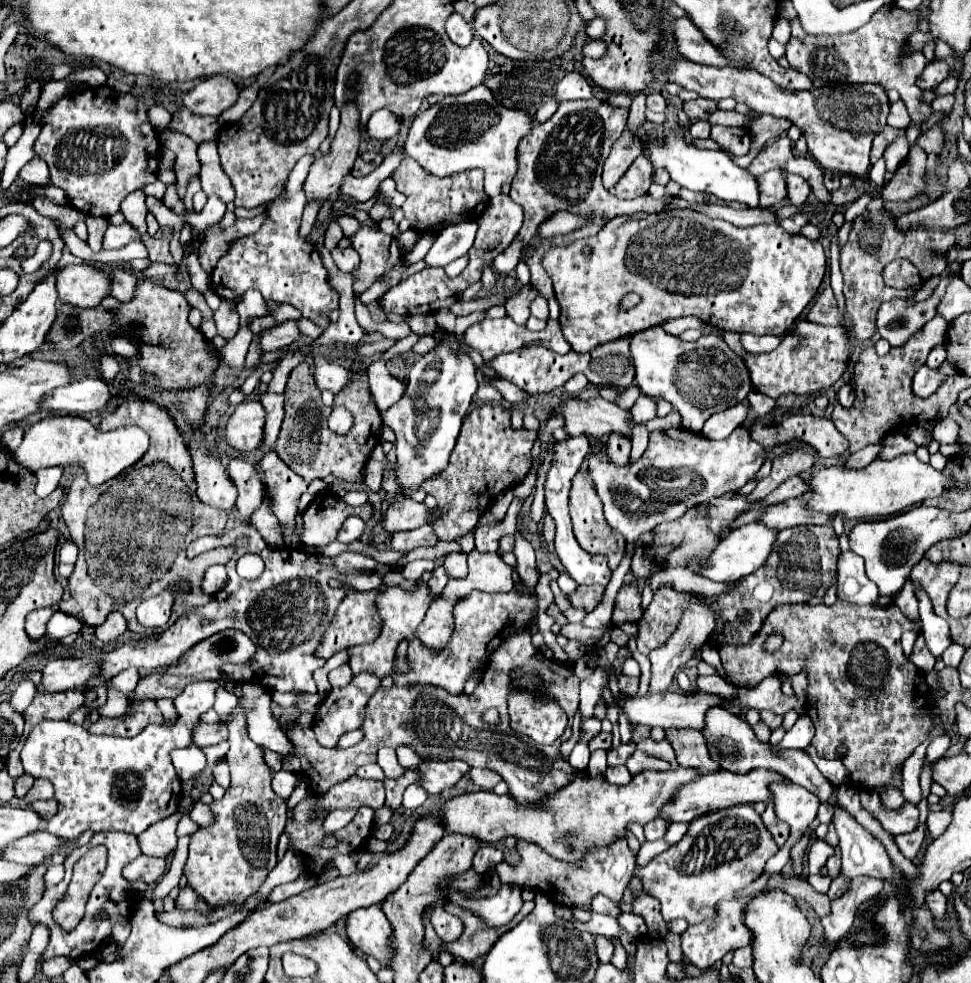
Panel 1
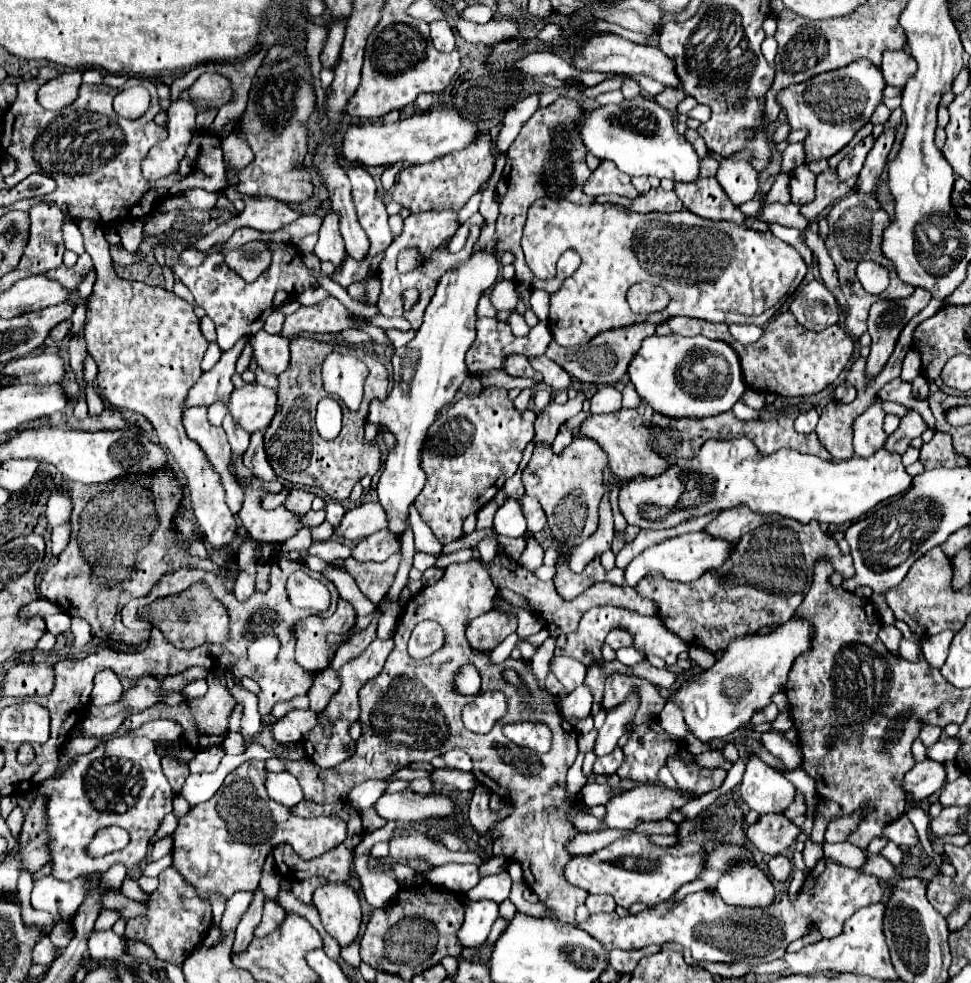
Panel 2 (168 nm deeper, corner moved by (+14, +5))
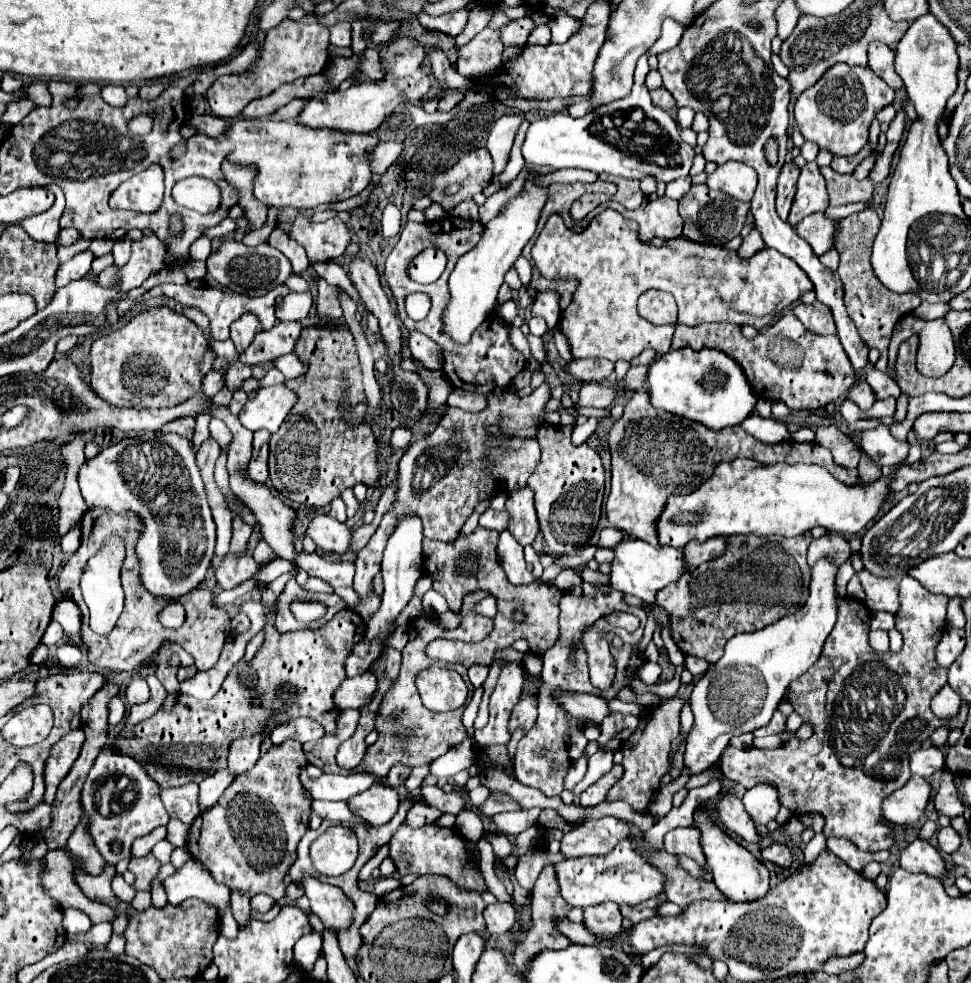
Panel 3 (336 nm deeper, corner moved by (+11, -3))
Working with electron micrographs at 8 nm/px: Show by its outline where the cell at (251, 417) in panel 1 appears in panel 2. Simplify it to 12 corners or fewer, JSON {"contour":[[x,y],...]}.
{"contour":[[258,382],[236,388],[230,414],[246,432],[266,430],[278,392]]}

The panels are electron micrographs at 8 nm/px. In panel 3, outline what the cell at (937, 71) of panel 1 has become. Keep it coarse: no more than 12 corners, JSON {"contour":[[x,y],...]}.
{"contour":[[885,44],[869,46],[869,68],[891,88],[903,88],[895,72],[895,52]]}

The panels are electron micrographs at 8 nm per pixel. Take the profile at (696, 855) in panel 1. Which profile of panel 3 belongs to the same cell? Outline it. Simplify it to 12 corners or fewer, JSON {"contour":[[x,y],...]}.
{"contour":[[659,824],[639,846],[555,868],[561,896],[587,908],[635,906],[665,892],[667,876],[643,854],[659,852]]}

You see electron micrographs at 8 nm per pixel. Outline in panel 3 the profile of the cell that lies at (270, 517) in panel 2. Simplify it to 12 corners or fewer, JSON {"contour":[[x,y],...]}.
{"contour":[[217,408],[233,434],[227,454],[227,472],[247,470],[253,444],[253,432],[225,408]]}

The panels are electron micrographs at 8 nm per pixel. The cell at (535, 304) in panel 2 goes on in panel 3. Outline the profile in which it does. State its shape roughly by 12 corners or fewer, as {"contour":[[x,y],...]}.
{"contour":[[557,294],[535,296],[531,314],[545,318],[549,330],[557,326]]}

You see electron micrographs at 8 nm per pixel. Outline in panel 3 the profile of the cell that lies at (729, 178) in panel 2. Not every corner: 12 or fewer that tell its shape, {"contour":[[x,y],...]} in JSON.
{"contour":[[725,162],[707,178],[739,202],[751,202],[757,186],[753,168]]}

